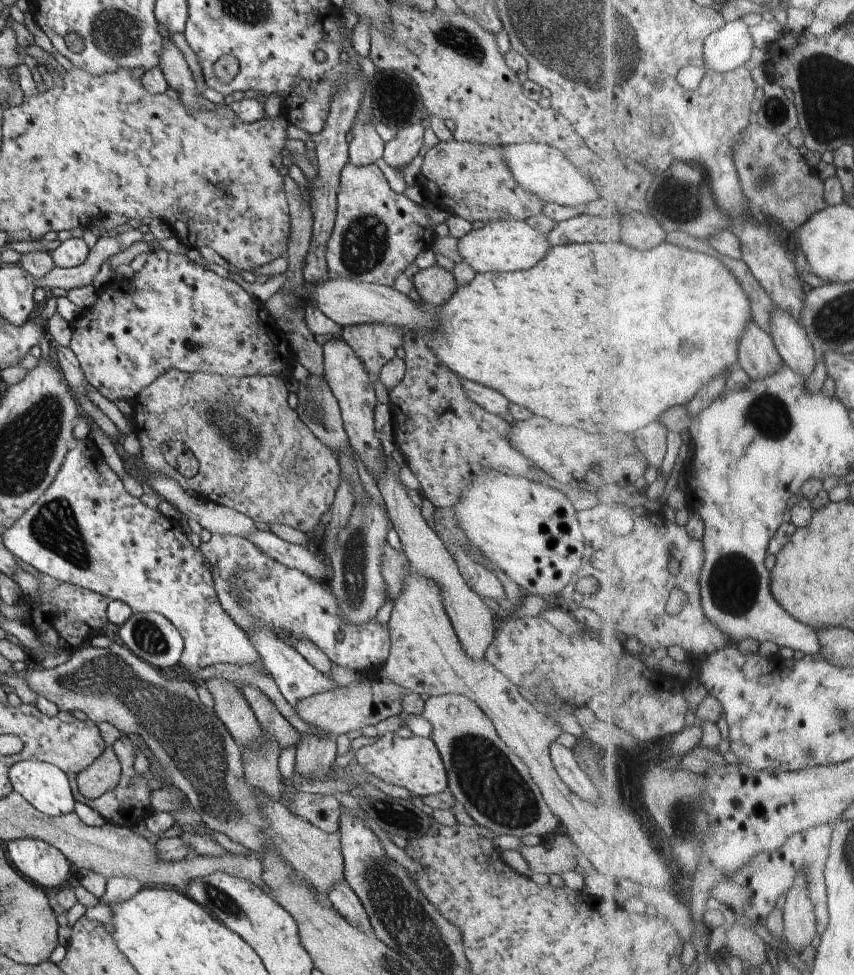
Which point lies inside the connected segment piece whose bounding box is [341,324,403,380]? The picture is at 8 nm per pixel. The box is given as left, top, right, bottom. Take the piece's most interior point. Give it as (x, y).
(375, 345)

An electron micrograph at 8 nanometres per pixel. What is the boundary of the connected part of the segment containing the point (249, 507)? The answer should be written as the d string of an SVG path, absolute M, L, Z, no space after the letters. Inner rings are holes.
M176 369L163 373L163 375L159 376L150 386L143 388L133 400L134 403L132 406L135 408L135 413L131 416L133 418L132 431L139 438L142 446L142 453L139 459L141 467L162 472L164 476L176 480L186 492L193 493L202 500L212 501L245 514L248 518L251 518L257 526L265 527L268 524L284 524L300 532L305 532L306 534L318 530L318 528L323 525L322 516L328 512L328 510L331 510L331 506L335 500L335 494L338 492L338 487L340 486L342 474L340 463L338 462L338 454L334 454L332 448L328 448L328 446L322 444L322 442L308 430L308 426L300 420L298 413L288 405L289 391L284 383L284 378L274 375L254 375L238 378L209 372L180 372ZM172 441L186 444L186 446L192 450L194 456L196 456L199 462L199 469L192 478L182 476L177 470L170 467L168 462L164 459L164 454L162 454L161 451L162 444Z

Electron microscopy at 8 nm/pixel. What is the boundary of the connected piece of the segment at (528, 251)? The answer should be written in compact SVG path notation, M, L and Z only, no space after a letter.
M506 218L486 223L483 228L471 230L458 239L458 254L476 274L486 272L518 272L532 268L552 248L548 238L527 221Z

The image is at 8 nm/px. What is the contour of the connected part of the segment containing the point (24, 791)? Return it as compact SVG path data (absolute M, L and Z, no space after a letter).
M35 760L20 761L10 766L8 780L12 788L28 804L48 816L62 816L74 810L75 798L72 794L68 776L58 766Z

